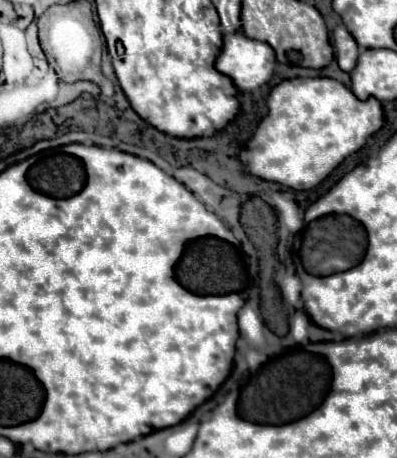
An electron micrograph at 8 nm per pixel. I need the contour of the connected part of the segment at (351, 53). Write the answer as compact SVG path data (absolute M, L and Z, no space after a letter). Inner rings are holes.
M339 25L333 31L333 45L335 45L335 57L337 57L337 63L339 63L339 69L349 73L355 67L355 63L357 63L359 47L353 41L351 33L343 25Z

